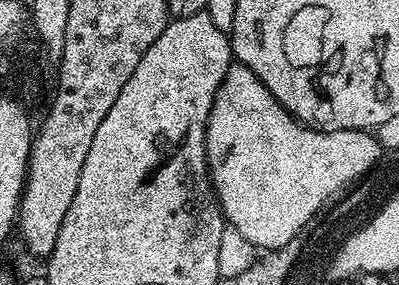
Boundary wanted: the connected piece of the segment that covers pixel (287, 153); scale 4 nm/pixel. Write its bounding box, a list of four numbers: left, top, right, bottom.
[204,62,382,250]

